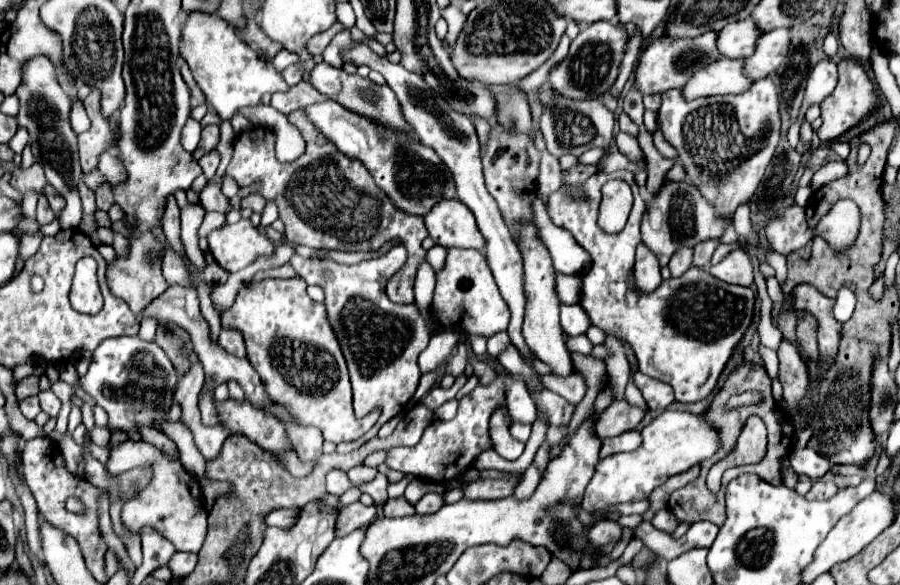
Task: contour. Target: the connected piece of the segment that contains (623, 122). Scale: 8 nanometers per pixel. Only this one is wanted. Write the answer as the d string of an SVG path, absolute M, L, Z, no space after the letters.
M625 112L619 116L619 128L621 128L623 132L631 134L631 136L637 136L637 134L639 134L639 126L637 126Z

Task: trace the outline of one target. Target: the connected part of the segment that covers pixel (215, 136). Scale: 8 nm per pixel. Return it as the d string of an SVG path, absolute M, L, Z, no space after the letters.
M205 126L203 134L201 134L201 142L197 146L197 150L193 152L193 158L199 160L203 154L211 152L219 142L219 126Z

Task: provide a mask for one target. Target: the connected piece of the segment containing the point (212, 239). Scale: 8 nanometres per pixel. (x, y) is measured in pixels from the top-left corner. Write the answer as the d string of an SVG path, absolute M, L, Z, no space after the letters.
M239 220L209 234L209 248L217 264L227 272L237 272L253 264L259 256L271 256L275 246L249 220Z

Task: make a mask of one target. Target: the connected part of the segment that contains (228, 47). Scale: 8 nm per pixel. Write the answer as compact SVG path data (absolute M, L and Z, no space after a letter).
M191 12L191 16L187 16L181 28L181 56L207 96L207 104L215 108L223 120L229 120L243 106L259 104L263 94L289 90L289 84L283 80L281 72L277 72L259 52L251 50L237 36L235 28L231 28L217 14L207 16L205 12Z

